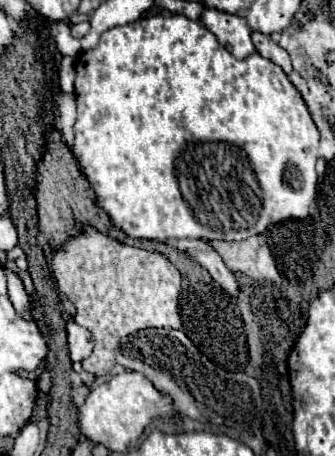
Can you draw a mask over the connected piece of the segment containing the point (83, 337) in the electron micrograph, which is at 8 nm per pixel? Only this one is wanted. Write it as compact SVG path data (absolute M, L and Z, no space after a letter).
M75 321L67 323L67 343L69 343L69 353L71 353L73 363L83 361L93 351L91 333L87 329L79 327Z

